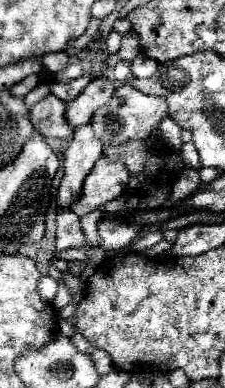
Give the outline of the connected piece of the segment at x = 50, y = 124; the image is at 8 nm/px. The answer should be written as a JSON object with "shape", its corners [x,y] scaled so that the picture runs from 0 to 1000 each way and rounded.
{"shape":[[[244,245],[191,250],[138,276],[138,317],[200,353],[307,353],[324,332],[289,307],[289,265]]]}

